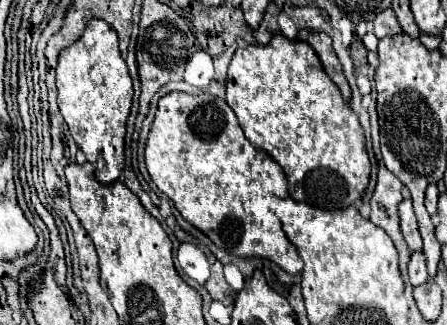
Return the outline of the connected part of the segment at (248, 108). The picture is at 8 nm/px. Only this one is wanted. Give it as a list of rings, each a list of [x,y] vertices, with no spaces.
[[[277,33],[265,47],[247,45],[245,49],[237,49],[229,65],[225,85],[227,105],[235,111],[247,139],[257,149],[267,151],[283,167],[289,183],[289,195],[295,201],[335,211],[353,205],[365,195],[371,163],[365,151],[363,127],[349,103],[337,91],[337,85],[325,75],[315,51],[305,41],[289,41]]]

